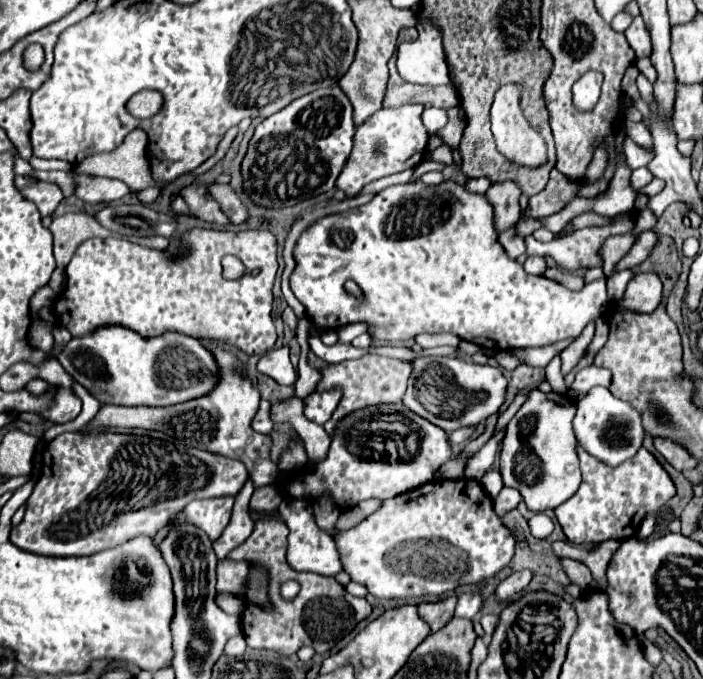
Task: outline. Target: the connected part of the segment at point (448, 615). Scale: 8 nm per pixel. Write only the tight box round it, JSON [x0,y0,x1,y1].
[418,596,458,632]

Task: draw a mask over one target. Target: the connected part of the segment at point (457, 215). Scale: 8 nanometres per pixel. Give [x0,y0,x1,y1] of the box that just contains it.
[290,180,608,352]

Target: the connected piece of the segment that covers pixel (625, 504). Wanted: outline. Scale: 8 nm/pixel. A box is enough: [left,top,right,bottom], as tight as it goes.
[554,448,676,544]

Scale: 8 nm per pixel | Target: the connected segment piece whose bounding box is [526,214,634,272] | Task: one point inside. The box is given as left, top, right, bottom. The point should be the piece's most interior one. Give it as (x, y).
(579, 250)

